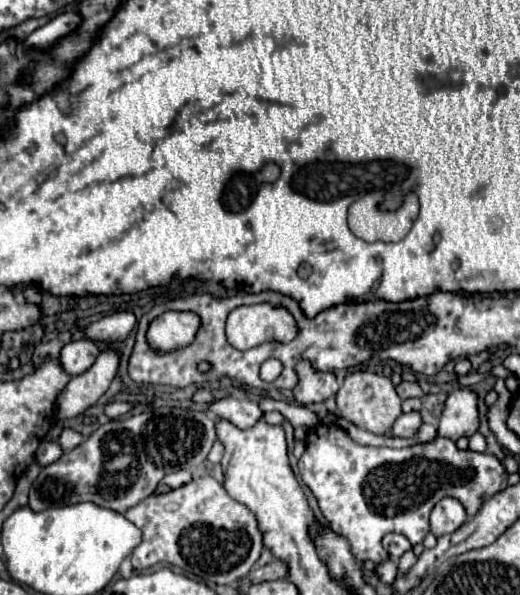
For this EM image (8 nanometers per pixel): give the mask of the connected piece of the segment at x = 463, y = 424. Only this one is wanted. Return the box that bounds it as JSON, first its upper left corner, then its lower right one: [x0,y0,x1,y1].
[437,388,477,440]

